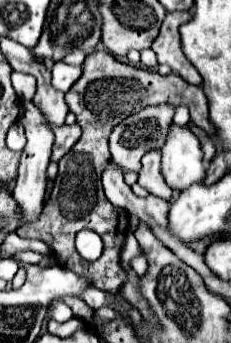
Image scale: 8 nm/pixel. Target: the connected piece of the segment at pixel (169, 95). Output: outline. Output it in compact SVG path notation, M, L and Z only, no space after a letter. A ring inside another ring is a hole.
M93 51L83 63L83 75L73 83L71 91L65 93L65 103L71 113L77 117L77 125L81 127L81 139L75 143L73 151L59 161L59 175L53 181L53 191L49 201L45 203L41 217L35 223L21 225L17 229L19 237L25 239L41 239L47 243L59 263L59 267L73 269L77 273L89 275L93 285L107 293L119 293L121 285L127 281L127 273L121 271L119 253L125 243L129 215L125 209L113 207L103 193L101 187L101 171L105 171L105 163L111 163L109 155L109 135L115 125L119 125L129 115L149 107L149 105L187 105L191 111L191 119L197 127L205 129L211 137L215 129L209 121L207 97L201 87L185 83L179 75L159 75L157 71L139 69L127 63L117 61L107 51ZM81 229L91 229L103 239L103 255L89 263L81 259L75 251L75 235Z

